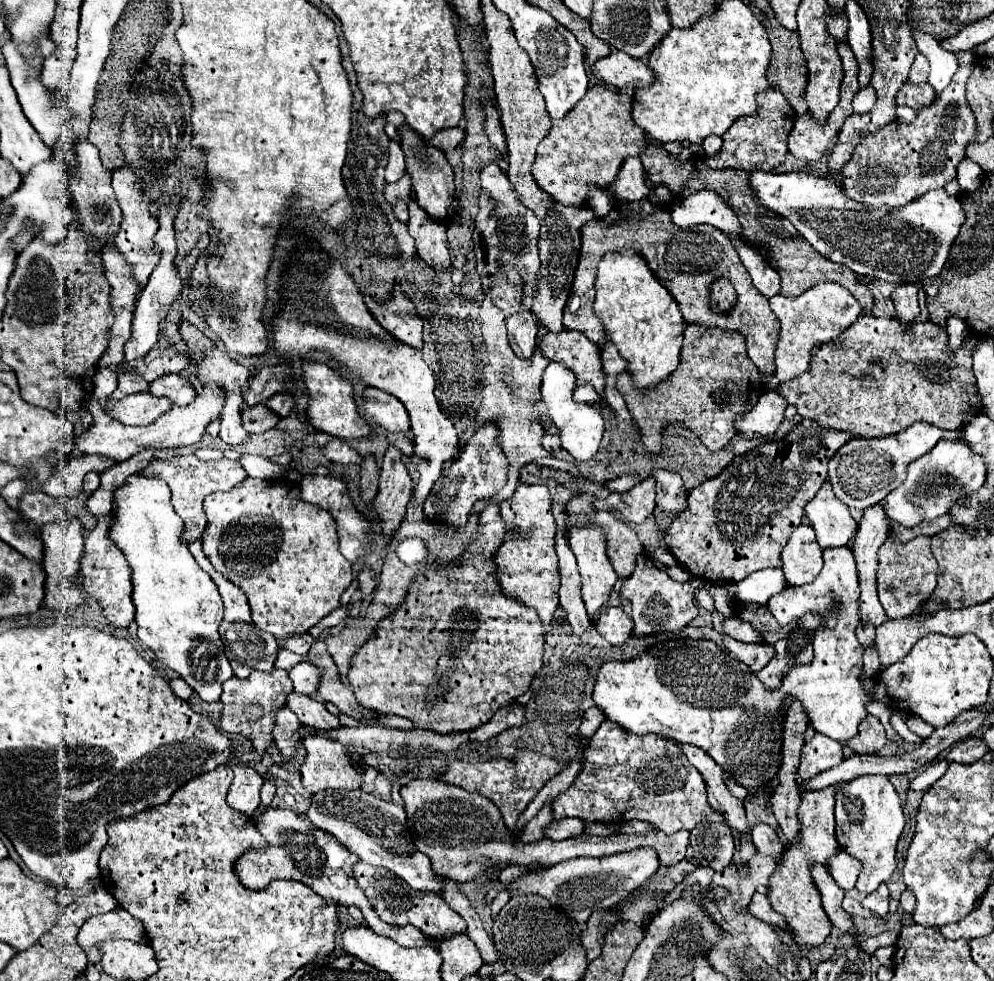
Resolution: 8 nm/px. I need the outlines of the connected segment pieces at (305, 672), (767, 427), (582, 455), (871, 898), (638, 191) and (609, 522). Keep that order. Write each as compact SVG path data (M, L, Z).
M308 660L296 664L292 670L290 670L290 678L294 682L294 692L298 694L306 694L306 696L312 696L318 686L320 686L320 668Z
M768 390L766 394L760 396L758 404L750 410L750 414L744 414L744 418L736 420L736 432L754 438L754 436L770 436L778 430L778 424L784 420L784 410L786 410L788 402L784 396L780 396L776 390Z
M552 360L542 374L542 386L540 386L542 404L546 406L552 422L558 428L562 448L566 452L570 452L578 462L586 462L598 452L598 446L600 446L600 440L604 434L604 418L600 414L600 408L596 408L588 402L584 402L584 404L574 402L574 398L572 398L574 390L576 390L576 374L564 362Z
M880 884L878 890L874 890L872 894L866 896L866 900L862 902L864 908L876 912L876 916L886 916L888 914L888 900L890 900L890 892L886 888L886 884Z
M626 158L612 184L614 196L618 200L630 200L630 202L648 196L648 188L644 184L644 174L646 174L646 170L644 170L640 158Z
M596 512L592 520L604 528L608 558L614 566L614 572L620 578L628 578L636 568L636 558L644 552L640 540L636 538L636 532L608 512Z

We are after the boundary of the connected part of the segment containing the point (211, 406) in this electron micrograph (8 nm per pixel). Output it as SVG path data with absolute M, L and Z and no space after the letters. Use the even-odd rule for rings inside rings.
M208 382L204 384L198 392L196 398L188 404L188 406L176 406L170 412L162 414L156 422L152 422L150 426L124 426L122 422L114 420L106 410L104 404L92 396L88 402L88 410L94 418L94 422L90 424L88 432L76 436L76 444L74 444L74 452L70 458L74 456L90 456L90 454L100 454L106 458L112 458L116 462L122 462L142 450L164 450L164 448L180 448L180 446L192 446L196 442L200 442L202 434L206 432L206 426L212 420L218 420L222 414L226 402L226 392L224 386L220 386L218 382Z

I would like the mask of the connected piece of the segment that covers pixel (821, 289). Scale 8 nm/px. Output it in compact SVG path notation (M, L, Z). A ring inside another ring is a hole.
M818 282L796 298L786 298L776 294L770 298L770 308L782 322L775 358L775 376L780 382L788 382L804 374L814 344L838 338L838 334L846 330L852 322L856 322L856 318L862 314L862 306L856 302L852 292L836 282Z

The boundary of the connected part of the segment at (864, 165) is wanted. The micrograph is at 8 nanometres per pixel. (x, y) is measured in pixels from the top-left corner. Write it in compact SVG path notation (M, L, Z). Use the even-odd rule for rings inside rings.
M970 50L954 52L954 56L958 60L956 74L946 90L934 98L932 106L918 112L914 124L894 120L892 124L884 126L884 130L866 136L860 146L856 146L840 176L840 184L850 198L870 206L900 208L918 194L944 188L944 184L956 178L956 166L964 158L964 150L976 138L978 130L976 116L972 114L964 96L966 80L976 66L976 56Z

